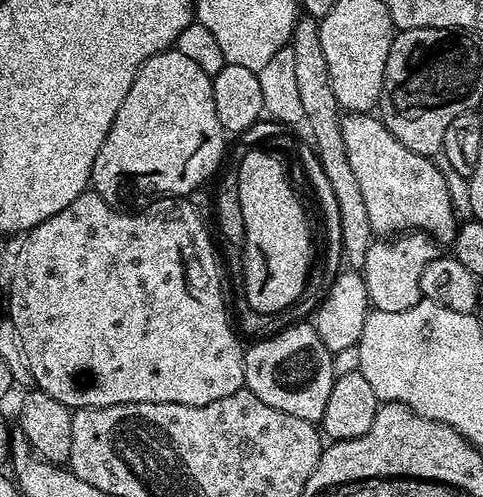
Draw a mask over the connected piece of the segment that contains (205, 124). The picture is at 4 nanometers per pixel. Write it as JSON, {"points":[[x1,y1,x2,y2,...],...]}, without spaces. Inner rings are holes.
{"points":[[174,47,166,49,164,53,153,55,139,68,133,79,133,87,129,87,129,95,125,95,121,107,117,107,117,115,109,127,109,135,105,135,105,143,101,143,101,151,97,151,97,159,93,159,90,188,98,197,105,199,105,203,114,206,123,203,119,201,129,200,134,193,155,193,151,195,182,198,200,188,205,183,202,181,207,181,214,175,215,168,223,161,223,140,225,140,225,134,221,127,221,119,217,119,217,103,213,103,211,76,205,71,201,71,201,67,197,67,197,63,192,63,185,55,181,55,181,51,177,51]]}

